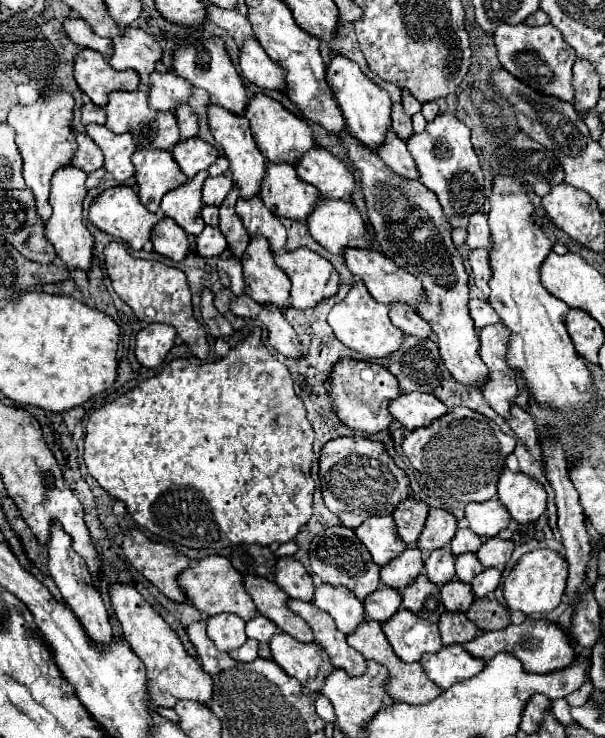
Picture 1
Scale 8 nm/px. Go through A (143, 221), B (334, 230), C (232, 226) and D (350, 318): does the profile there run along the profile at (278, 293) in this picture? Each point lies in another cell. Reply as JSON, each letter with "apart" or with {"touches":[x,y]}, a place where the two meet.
{"A":"apart","B":"apart","C":{"touches":[245,247]},"D":"apart"}

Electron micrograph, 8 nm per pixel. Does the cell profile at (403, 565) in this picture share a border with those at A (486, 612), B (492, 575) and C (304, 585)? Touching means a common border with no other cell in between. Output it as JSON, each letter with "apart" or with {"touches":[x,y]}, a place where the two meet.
{"A":"apart","B":"apart","C":"apart"}

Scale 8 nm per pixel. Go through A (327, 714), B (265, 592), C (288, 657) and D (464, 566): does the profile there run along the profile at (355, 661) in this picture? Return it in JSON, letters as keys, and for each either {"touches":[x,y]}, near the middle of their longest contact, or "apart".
{"A":"apart","B":{"touches":[301,618]},"C":{"touches":[325,652]},"D":"apart"}

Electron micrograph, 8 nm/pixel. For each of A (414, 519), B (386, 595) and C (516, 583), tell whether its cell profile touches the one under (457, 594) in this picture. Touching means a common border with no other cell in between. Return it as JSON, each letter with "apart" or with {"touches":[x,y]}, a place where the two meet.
{"A":"apart","B":"apart","C":"apart"}

